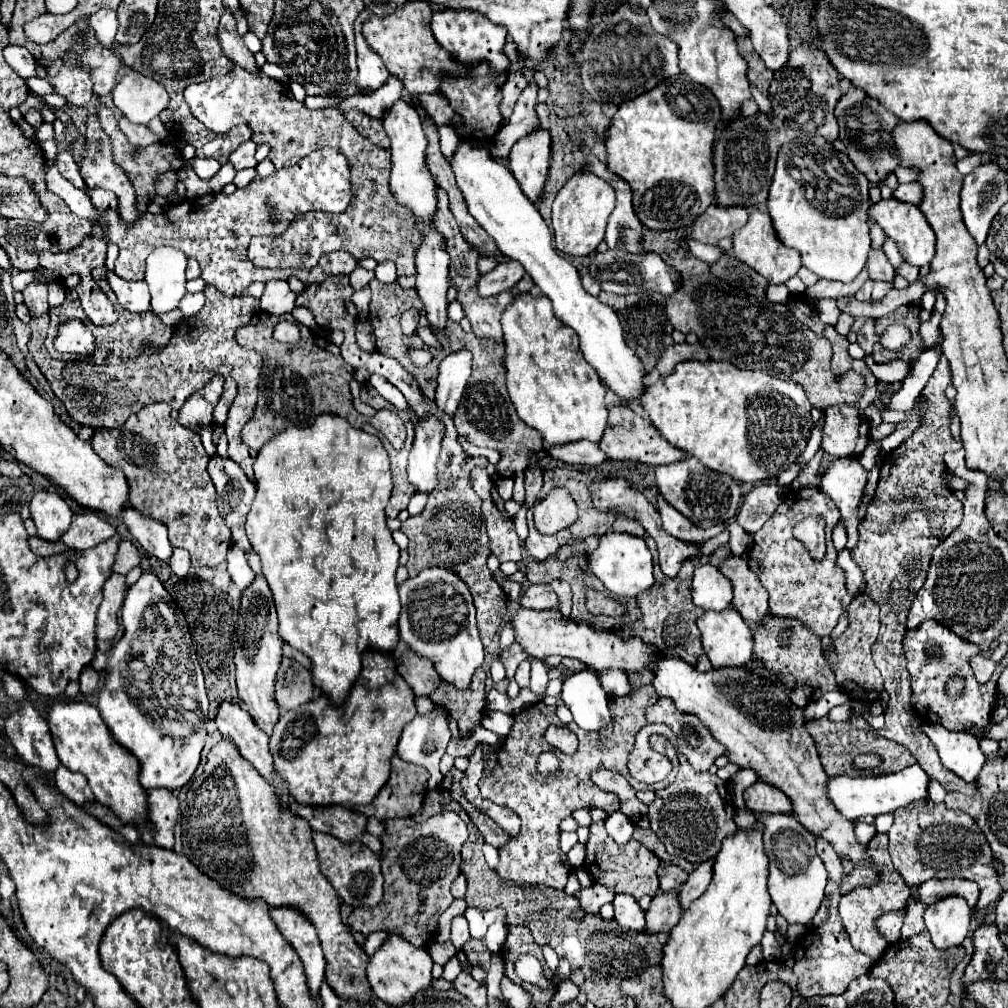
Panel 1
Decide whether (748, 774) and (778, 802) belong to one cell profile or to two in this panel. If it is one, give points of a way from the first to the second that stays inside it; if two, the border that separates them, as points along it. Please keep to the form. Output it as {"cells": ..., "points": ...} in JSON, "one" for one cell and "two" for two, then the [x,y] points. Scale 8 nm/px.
{"cells":"two","points":[[747,809],[747,806],[745,805],[743,799],[745,787],[752,786],[752,784],[754,784],[754,782],[757,782],[759,779]]}

